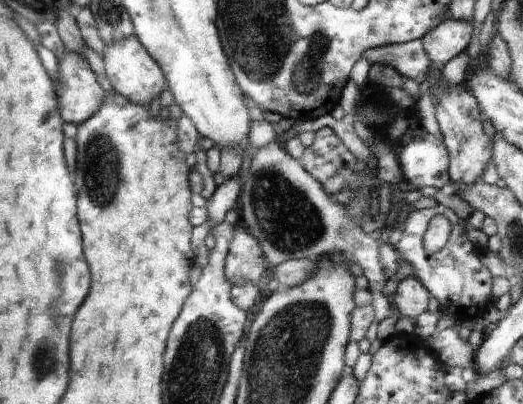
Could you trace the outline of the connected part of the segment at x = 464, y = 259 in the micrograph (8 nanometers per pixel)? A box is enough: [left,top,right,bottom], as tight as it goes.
[394,204,491,323]

